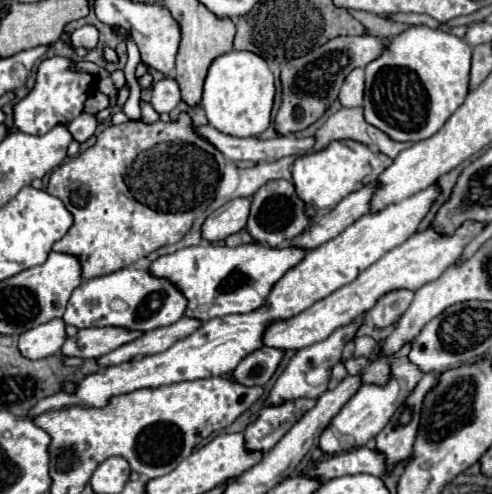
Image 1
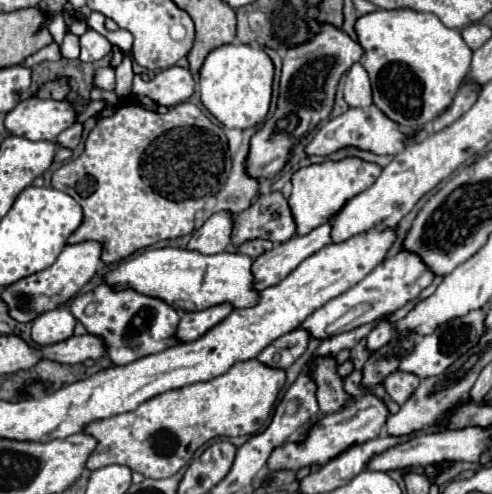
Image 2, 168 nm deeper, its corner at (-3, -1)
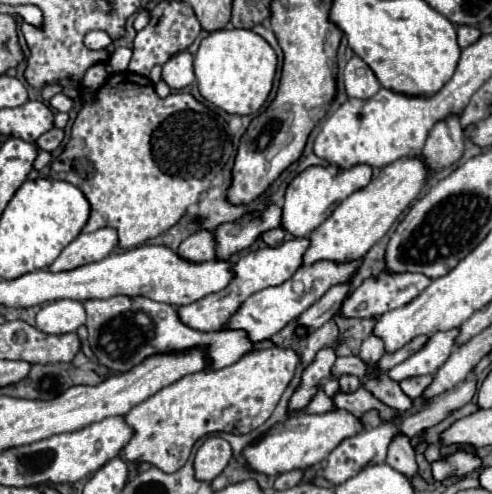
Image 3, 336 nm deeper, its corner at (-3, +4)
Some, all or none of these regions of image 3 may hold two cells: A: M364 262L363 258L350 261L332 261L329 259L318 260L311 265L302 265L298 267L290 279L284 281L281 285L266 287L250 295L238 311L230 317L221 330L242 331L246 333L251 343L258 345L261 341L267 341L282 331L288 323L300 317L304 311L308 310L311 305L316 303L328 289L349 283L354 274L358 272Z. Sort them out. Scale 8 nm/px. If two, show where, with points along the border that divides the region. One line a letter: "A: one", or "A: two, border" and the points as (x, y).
A: one

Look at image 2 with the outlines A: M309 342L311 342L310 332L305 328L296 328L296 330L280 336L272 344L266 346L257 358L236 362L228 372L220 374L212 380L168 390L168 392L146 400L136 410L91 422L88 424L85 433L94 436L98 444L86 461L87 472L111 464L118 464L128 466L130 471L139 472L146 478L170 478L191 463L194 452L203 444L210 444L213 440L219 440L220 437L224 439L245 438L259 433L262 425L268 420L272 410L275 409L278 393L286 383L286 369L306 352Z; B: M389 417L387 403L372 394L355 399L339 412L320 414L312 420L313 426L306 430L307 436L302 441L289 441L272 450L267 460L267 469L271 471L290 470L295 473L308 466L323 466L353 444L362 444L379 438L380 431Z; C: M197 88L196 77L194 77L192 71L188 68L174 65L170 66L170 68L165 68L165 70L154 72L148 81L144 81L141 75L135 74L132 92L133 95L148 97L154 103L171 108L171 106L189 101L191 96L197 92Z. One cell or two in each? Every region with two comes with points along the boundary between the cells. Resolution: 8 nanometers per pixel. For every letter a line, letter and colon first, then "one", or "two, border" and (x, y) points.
A: two, border (256, 358), (271, 367), (285, 369)
B: one
C: one

